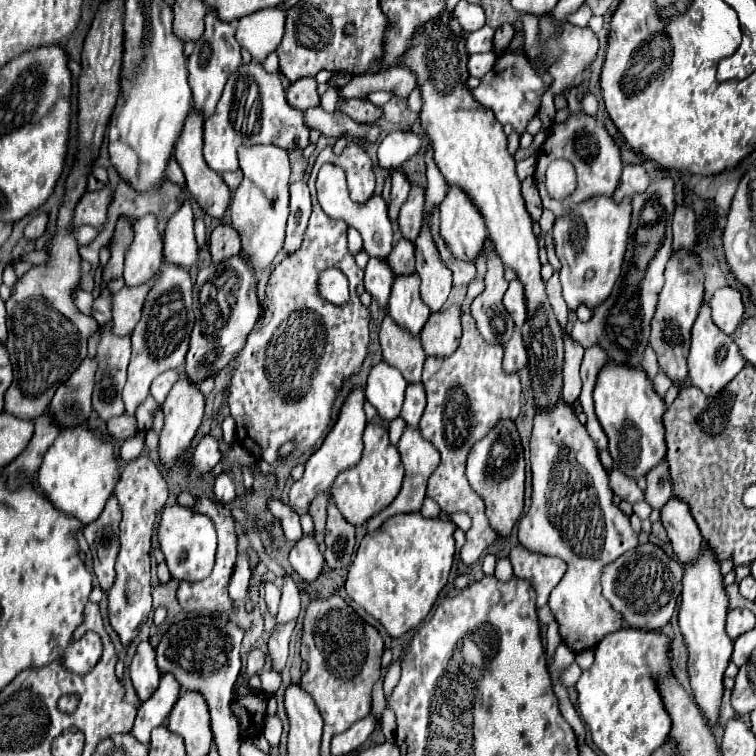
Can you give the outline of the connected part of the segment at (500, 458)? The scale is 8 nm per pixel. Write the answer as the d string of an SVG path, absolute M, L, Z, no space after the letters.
M509 419L499 421L479 443L471 447L471 455L467 455L467 479L473 491L485 501L487 519L491 527L507 537L523 513L523 485L525 485L525 461L523 447L519 441L519 433L515 423Z

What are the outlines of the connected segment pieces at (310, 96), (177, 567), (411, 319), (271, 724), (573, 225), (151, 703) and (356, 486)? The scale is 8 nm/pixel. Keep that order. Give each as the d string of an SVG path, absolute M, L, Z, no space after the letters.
M305 77L305 79L291 83L291 87L287 91L287 103L291 103L291 107L295 107L299 111L307 111L307 107L321 105L321 99L319 99L317 87L315 87L315 79Z
M181 505L165 507L161 515L161 523L159 523L159 545L173 579L203 581L211 575L217 537L215 537L213 521L207 515L189 507L181 507Z
M397 275L389 297L389 315L403 325L411 335L419 335L421 327L429 319L431 311L419 297L419 275Z
M269 715L265 719L265 725L263 725L263 735L265 739L271 743L271 745L277 745L279 739L281 739L281 733L283 733L283 723L277 715Z
M595 195L595 199L585 199L583 203L577 203L569 213L555 219L551 235L555 243L555 255L563 263L561 287L569 311L573 311L579 303L595 309L607 299L621 271L629 225L631 201L627 199L627 203L615 203L613 197L607 195Z
M171 673L161 675L161 683L159 683L157 691L145 703L141 703L133 729L131 729L131 735L135 735L135 739L139 739L139 743L147 745L151 729L163 725L163 721L167 719L171 707L175 705L177 697L179 697L179 689L181 687Z
M369 423L365 427L363 443L365 449L361 461L351 469L341 471L330 489L337 508L351 525L363 525L369 517L387 507L389 501L393 501L393 497L399 493L403 481L403 465L399 459L399 451L389 441L389 435L383 427Z

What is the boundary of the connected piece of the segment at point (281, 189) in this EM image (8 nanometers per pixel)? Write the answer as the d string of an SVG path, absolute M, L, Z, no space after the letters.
M269 145L239 147L239 167L243 181L231 199L231 225L239 231L243 243L243 255L251 261L255 271L271 265L277 251L283 247L285 221L289 215L289 159L287 151Z

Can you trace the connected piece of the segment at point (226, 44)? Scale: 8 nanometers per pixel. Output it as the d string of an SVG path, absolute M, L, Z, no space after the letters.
M213 9L205 17L205 33L195 41L195 49L189 55L189 85L193 89L193 107L209 117L215 111L215 105L221 97L223 85L229 75L241 65L241 47L235 41L235 21L223 23Z

